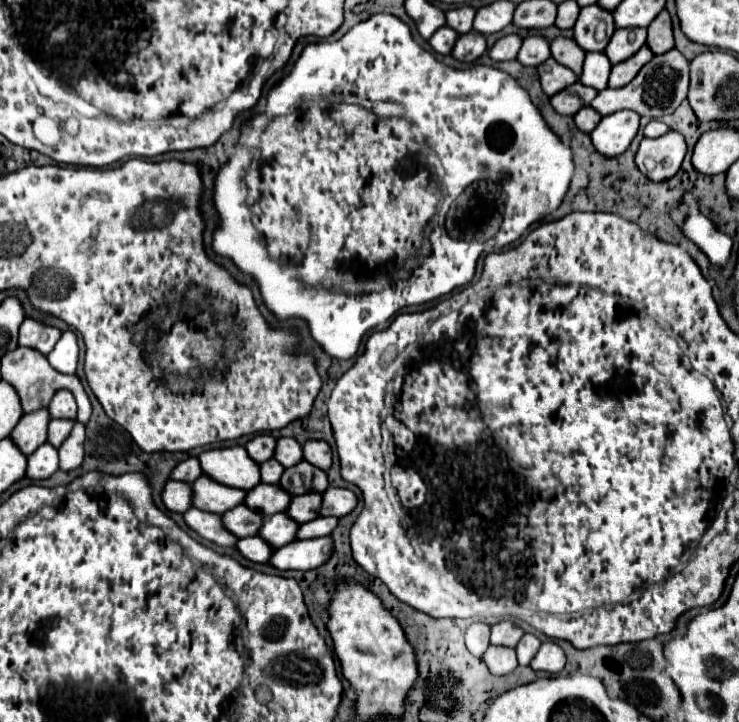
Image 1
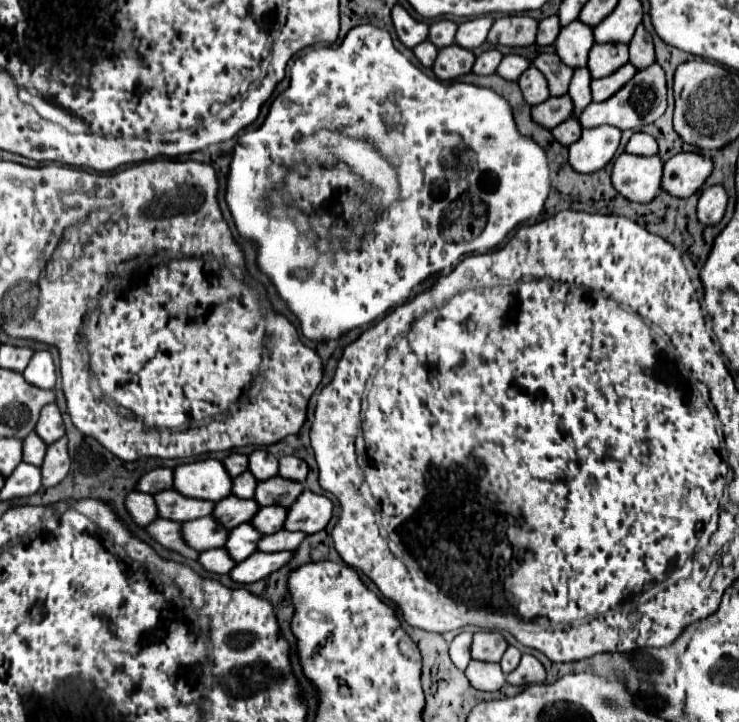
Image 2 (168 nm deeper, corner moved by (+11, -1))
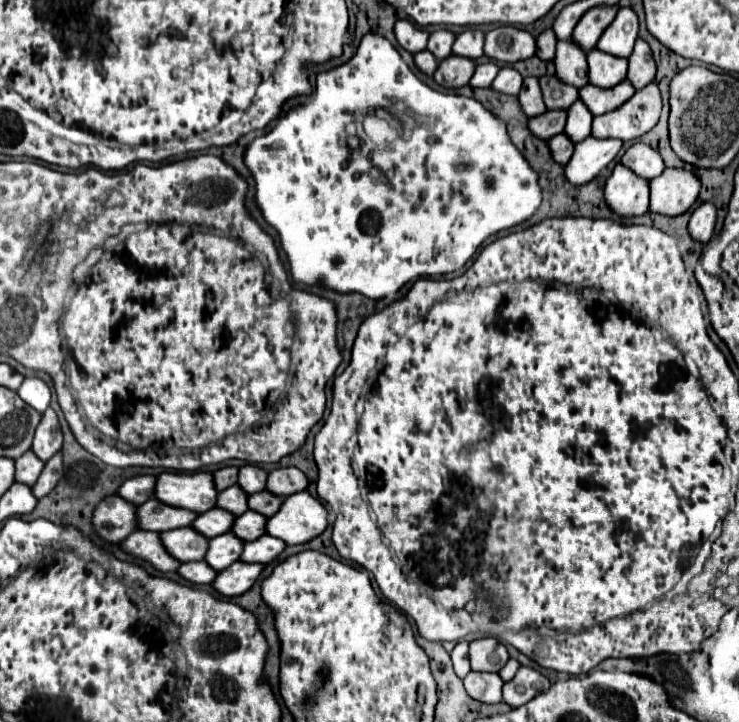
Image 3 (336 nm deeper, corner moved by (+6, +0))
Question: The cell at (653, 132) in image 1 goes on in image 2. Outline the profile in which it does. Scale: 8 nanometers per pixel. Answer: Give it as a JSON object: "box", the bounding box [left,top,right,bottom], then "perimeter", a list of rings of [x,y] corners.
{"box":[625,133,657,155],"perimeter":[[[635,133],[631,137],[631,141],[627,143],[625,147],[625,153],[631,153],[631,155],[655,155],[657,153],[657,141],[647,135],[647,133]]]}

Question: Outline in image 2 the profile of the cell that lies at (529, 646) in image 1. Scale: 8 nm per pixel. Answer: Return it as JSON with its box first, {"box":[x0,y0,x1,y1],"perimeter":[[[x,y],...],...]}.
{"box":[501,647,521,675],"perimeter":[[[509,647],[507,651],[505,651],[505,655],[503,655],[503,659],[501,659],[501,669],[503,669],[503,673],[507,675],[507,673],[511,673],[517,665],[519,665],[519,659],[521,659],[521,653],[519,653],[519,649],[517,647]]]}

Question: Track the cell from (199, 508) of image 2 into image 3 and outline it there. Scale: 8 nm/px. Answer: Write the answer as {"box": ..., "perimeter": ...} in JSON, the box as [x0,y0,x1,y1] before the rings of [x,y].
{"box":[138,498,198,532],"perimeter":[[[150,498],[146,504],[138,506],[138,528],[142,530],[154,530],[154,532],[166,532],[182,526],[190,526],[198,518],[196,512],[186,512],[184,508],[170,508],[168,504],[162,504],[154,498]]]}

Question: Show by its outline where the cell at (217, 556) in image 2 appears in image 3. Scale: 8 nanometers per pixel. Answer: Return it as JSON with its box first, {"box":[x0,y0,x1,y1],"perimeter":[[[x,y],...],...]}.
{"box":[178,560,218,584],"perimeter":[[[204,560],[182,564],[178,568],[178,574],[196,584],[210,584],[218,576],[218,572],[214,572],[214,568],[210,568],[210,564],[204,564]]]}

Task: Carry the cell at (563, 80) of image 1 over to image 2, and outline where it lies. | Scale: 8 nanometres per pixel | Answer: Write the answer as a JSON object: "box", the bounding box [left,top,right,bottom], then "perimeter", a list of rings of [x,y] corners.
{"box":[517,65,549,107],"perimeter":[[[531,65],[519,79],[517,79],[523,99],[533,107],[539,105],[543,101],[547,101],[549,97],[549,87],[545,85],[545,77],[541,77],[541,73],[537,73],[537,69]]]}

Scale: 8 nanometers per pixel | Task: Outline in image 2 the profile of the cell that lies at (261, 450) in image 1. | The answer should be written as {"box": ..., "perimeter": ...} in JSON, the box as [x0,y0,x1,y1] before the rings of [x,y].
{"box":[223,453,247,477],"perimeter":[[[233,453],[233,455],[223,459],[223,467],[229,473],[229,477],[237,477],[237,475],[241,475],[247,469],[247,455]]]}

